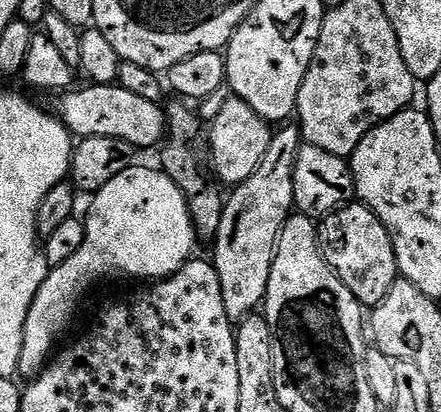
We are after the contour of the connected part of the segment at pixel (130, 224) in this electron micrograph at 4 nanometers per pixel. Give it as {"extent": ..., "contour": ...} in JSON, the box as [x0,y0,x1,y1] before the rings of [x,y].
{"extent":[19,165,197,377],"contour":[[[128,165],[109,185],[94,192],[91,212],[85,215],[87,232],[81,249],[61,265],[50,268],[25,321],[19,375],[34,377],[47,366],[59,338],[71,327],[83,298],[94,283],[110,275],[128,275],[139,281],[158,281],[177,273],[197,244],[187,198],[162,169]]]}

